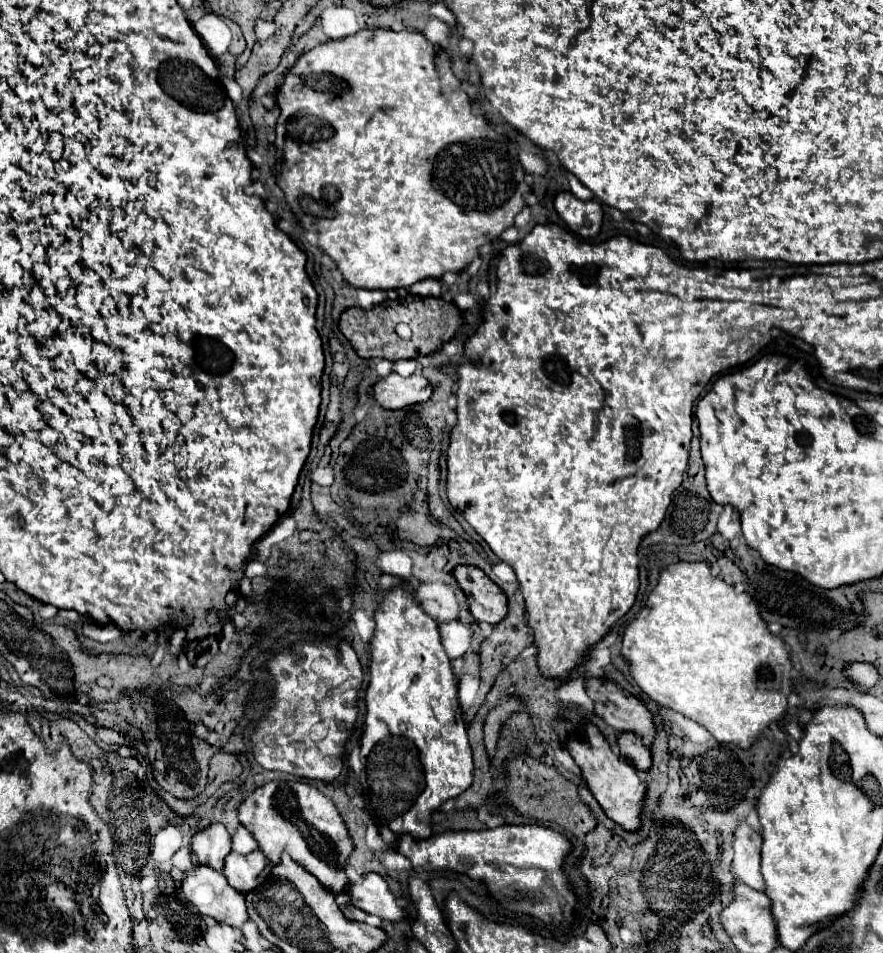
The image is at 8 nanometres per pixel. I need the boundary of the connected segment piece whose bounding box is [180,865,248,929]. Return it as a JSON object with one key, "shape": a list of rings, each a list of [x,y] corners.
{"shape":[[[196,865],[184,875],[180,889],[202,915],[238,929],[248,921],[244,895],[232,888],[222,873],[210,867]]]}

